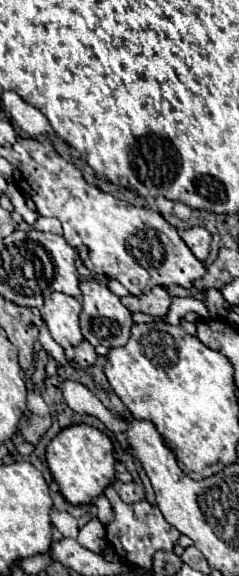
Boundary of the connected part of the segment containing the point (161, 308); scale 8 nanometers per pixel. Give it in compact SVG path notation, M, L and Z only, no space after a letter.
M154 286L148 294L142 296L124 296L122 304L130 312L144 312L152 316L164 316L168 312L168 306L172 302L172 296L164 286Z

